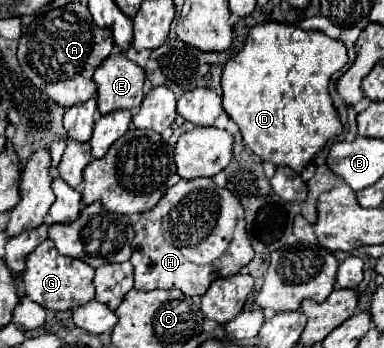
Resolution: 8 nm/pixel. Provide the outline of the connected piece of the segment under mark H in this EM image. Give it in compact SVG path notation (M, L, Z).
M194 178L194 180L180 180L164 198L156 204L154 210L140 214L138 222L134 224L134 240L132 240L132 266L134 266L134 288L136 290L154 290L154 288L178 288L186 296L202 296L210 282L216 278L226 278L238 274L242 266L246 266L254 258L252 244L246 236L244 228L244 210L236 196L216 186L210 178Z

